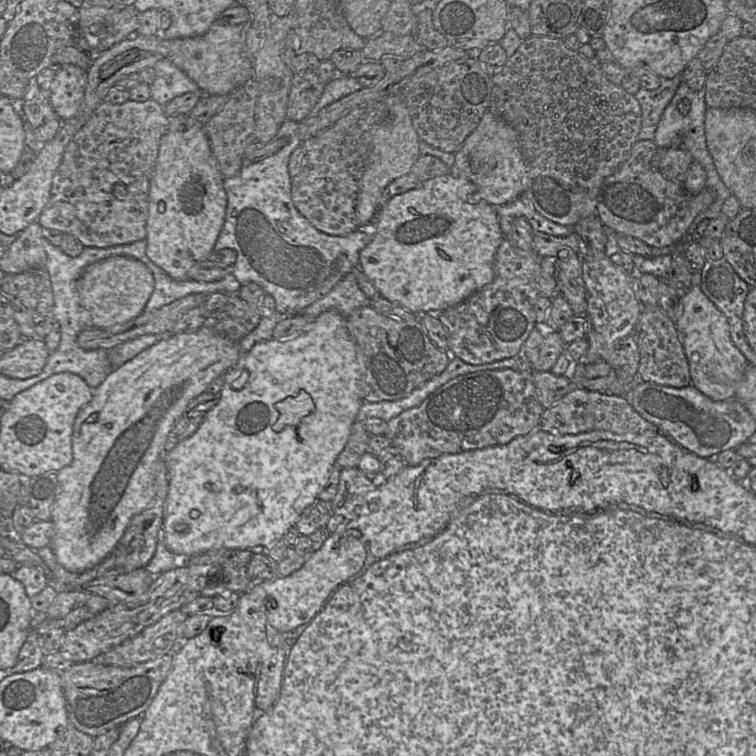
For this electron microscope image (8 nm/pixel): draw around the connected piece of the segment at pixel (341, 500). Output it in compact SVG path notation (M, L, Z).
M357 467L341 469L338 491L331 502L333 514L341 515L348 521L370 513L368 504L373 500L373 492L377 488L377 482L372 482Z

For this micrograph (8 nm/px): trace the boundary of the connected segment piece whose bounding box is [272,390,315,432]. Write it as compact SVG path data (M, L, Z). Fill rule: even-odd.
M301 390L295 397L288 397L275 404L279 412L278 419L272 426L275 432L280 432L286 426L297 427L300 421L315 410L311 396Z

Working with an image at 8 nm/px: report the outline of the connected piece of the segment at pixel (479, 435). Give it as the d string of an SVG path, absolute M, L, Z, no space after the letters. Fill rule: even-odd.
M512 369L481 370L460 375L426 397L421 404L403 411L387 423L385 437L406 461L417 466L425 459L443 454L457 454L495 445L505 445L527 435L539 427L544 407L537 397L537 389L529 372Z

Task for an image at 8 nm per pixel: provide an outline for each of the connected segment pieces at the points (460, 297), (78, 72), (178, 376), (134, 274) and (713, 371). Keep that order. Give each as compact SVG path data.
M451 174L435 177L418 188L396 195L378 211L375 235L360 252L360 268L381 297L399 303L420 317L432 310L456 306L493 281L494 258L505 239L496 208L480 198L476 185Z
M72 64L63 65L56 73L48 99L55 113L62 121L73 118L83 102L88 71Z
M204 325L195 332L170 334L145 349L100 384L91 402L82 407L72 434L73 461L58 474L57 494L52 507L54 534L51 545L57 562L79 573L102 562L118 546L131 519L147 508L153 497L155 465L177 420L188 404L206 392L209 384L225 374L241 357L239 343Z
M111 256L89 265L78 281L81 305L89 313L93 328L108 329L141 315L154 291L151 270L141 261L127 256Z
M692 286L681 298L681 316L675 323L688 360L691 385L715 401L736 399L735 392L743 380L749 362L731 339L728 318L703 293L700 286Z

